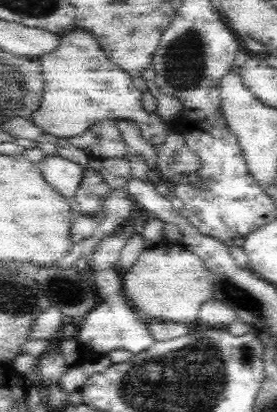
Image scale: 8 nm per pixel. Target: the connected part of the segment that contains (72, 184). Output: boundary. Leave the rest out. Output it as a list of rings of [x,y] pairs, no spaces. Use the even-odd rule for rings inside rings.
[[[45,156],[37,163],[43,179],[64,198],[71,200],[83,181],[83,166],[59,156]]]

